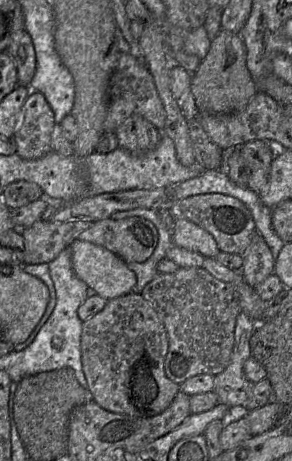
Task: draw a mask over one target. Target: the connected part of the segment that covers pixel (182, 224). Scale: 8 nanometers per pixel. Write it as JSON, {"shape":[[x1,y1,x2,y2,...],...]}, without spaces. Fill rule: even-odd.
{"shape":[[175,219,171,238,173,245,197,252,203,257,215,258,220,252,210,233,186,219]]}

